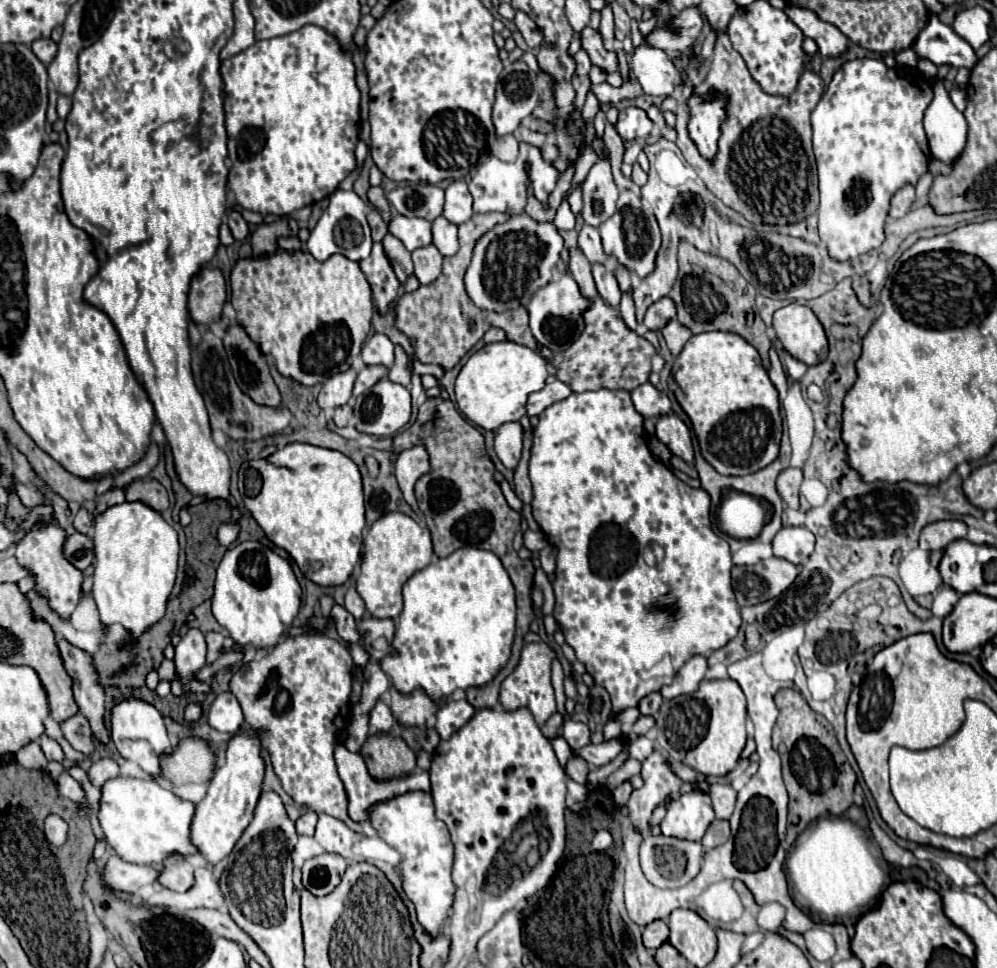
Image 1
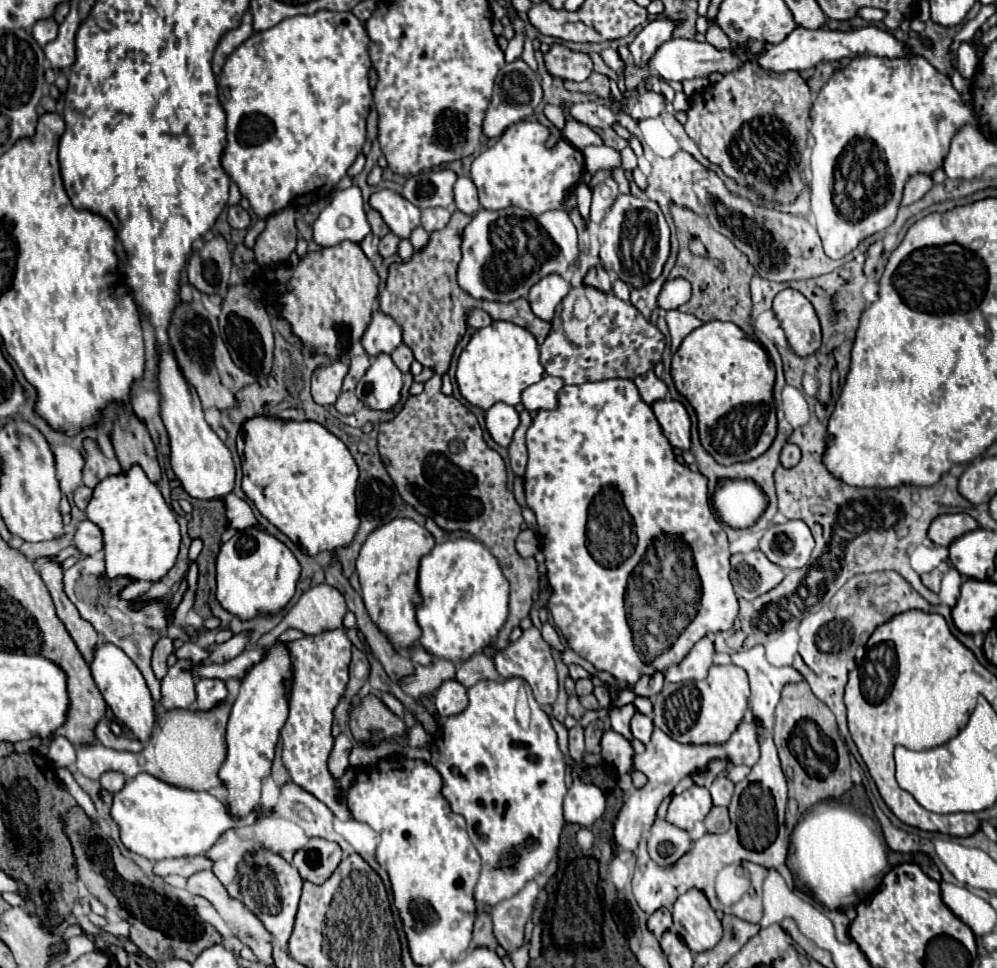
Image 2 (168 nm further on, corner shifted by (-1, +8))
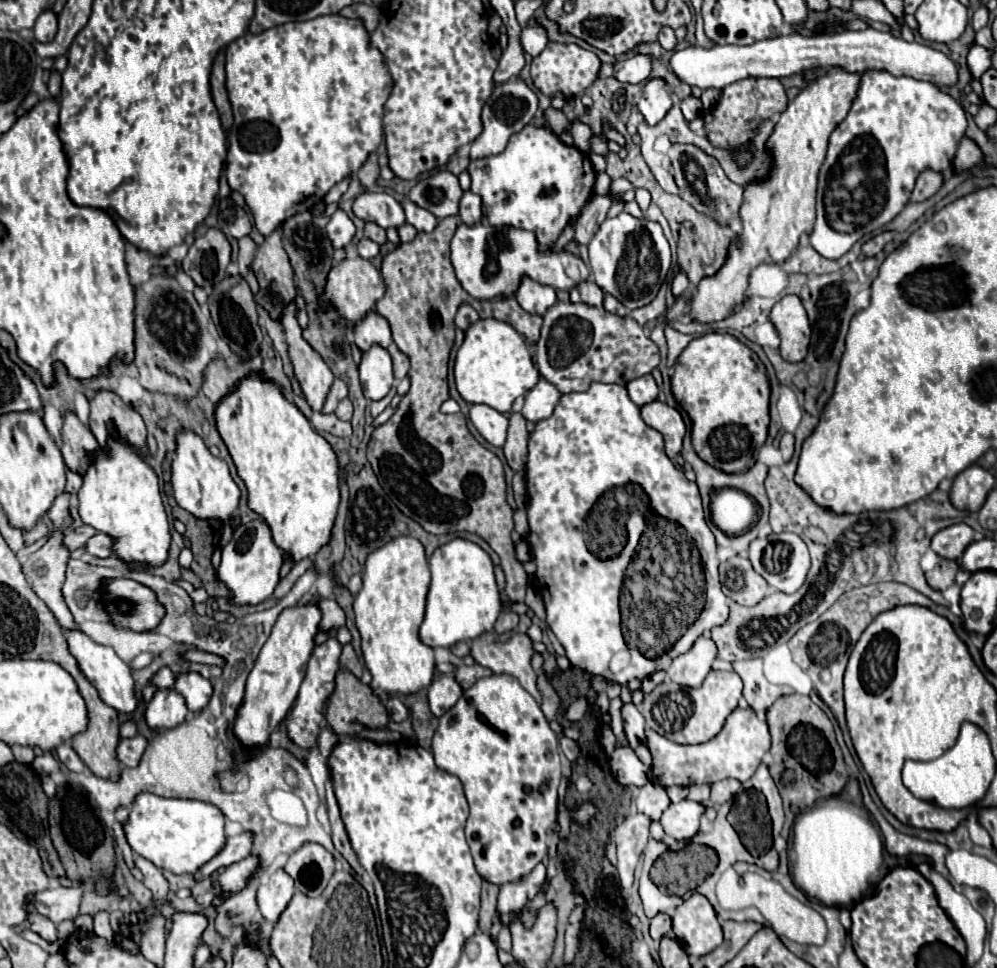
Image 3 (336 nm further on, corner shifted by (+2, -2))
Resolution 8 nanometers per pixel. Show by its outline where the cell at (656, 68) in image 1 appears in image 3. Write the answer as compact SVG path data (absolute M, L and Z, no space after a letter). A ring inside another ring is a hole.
M866 29L866 31L844 31L838 35L812 35L804 37L798 33L786 37L774 37L756 41L752 45L714 45L712 49L688 47L674 51L670 59L672 71L686 81L688 85L698 85L702 89L716 87L724 89L726 85L744 79L744 77L788 77L802 73L806 67L846 67L846 71L866 71L866 69L884 69L892 75L908 75L914 79L928 81L936 87L954 87L958 83L956 63L938 49L922 43L908 43L892 33Z

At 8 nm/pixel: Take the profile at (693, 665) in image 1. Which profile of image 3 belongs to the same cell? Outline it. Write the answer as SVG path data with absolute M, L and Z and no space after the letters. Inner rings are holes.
M702 635L686 653L678 655L672 661L666 673L674 683L686 687L700 687L704 677L710 673L714 659L716 659L716 643L710 637Z

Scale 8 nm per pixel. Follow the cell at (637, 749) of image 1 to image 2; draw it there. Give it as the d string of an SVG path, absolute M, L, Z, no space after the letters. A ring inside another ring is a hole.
M635 713L635 717L631 719L633 737L639 739L643 745L647 745L651 739L651 731L653 731L653 721L641 713Z

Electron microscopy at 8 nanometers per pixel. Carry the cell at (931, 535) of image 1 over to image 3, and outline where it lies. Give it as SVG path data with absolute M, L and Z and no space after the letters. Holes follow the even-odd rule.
M956 523L950 525L942 531L938 531L932 537L932 549L944 557L944 559L954 559L958 561L964 553L964 549L974 541L974 529L968 527L966 523Z

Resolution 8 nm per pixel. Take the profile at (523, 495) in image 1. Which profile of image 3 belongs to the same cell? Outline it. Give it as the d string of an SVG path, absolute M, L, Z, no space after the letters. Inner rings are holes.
M520 413L508 415L508 437L504 443L504 455L508 465L514 471L522 471L526 467L526 455L528 455L528 431L526 431L526 419Z

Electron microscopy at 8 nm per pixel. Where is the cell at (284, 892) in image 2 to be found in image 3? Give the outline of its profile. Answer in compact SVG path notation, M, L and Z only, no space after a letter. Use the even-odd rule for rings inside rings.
M284 869L272 873L258 889L258 907L264 919L272 925L278 921L278 915L286 909L286 903L294 895L294 881Z

